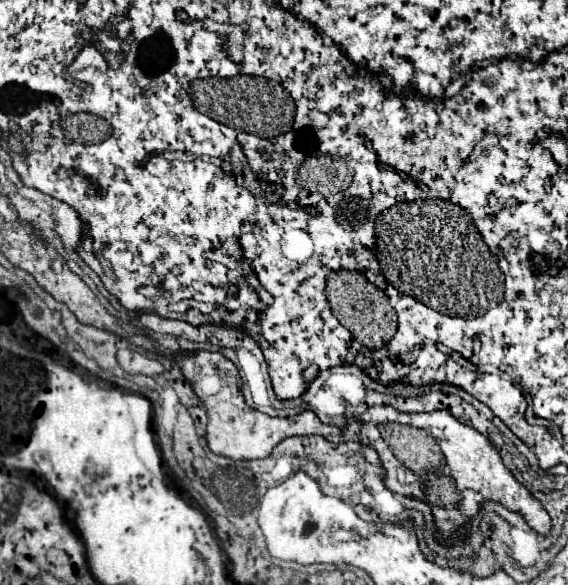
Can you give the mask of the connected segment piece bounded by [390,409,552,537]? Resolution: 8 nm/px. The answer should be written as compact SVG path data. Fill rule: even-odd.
M396 409L390 411L394 413L394 421L398 423L410 423L418 429L424 429L426 433L430 433L436 443L440 445L444 457L446 457L446 465L440 469L444 475L454 477L458 491L464 495L462 503L458 505L458 509L450 511L450 517L462 517L472 521L472 517L480 511L480 507L486 501L496 501L502 503L508 511L518 513L520 517L524 517L524 521L530 525L530 529L542 537L550 535L552 529L552 519L548 515L548 511L542 507L542 503L532 497L532 493L520 485L512 473L508 471L508 467L502 463L498 451L490 445L490 441L478 433L476 429L456 421L448 411L434 411L434 413L398 413Z

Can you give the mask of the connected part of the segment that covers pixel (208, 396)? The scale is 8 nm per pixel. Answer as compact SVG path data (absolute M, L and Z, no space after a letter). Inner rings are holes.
M198 351L198 353L182 353L182 373L184 377L190 381L192 389L196 391L196 395L200 397L200 401L206 407L208 413L208 447L212 453L216 455L224 455L230 459L262 459L268 457L272 453L272 449L292 437L292 435L322 435L322 421L316 417L316 413L312 411L304 411L296 417L288 417L288 419L278 419L278 417L270 417L264 415L252 407L246 405L244 395L240 391L240 375L236 365L226 359L220 353L210 353L210 351ZM202 379L216 379L218 387L214 389L214 393L210 393L208 389L202 387Z

